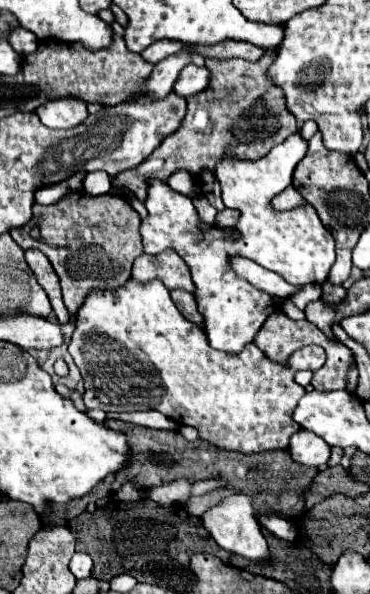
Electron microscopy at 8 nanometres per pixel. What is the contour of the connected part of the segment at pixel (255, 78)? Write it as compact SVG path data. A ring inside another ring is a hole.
M266 51L262 61L258 61L258 63L250 63L250 61L206 61L206 67L210 69L210 83L202 93L186 99L188 111L186 111L186 117L184 117L180 129L176 133L168 135L160 143L160 147L154 151L154 157L164 159L166 165L162 171L158 171L150 177L160 179L160 181L168 181L172 171L184 169L190 175L194 175L196 179L202 179L204 171L216 171L216 165L224 159L226 151L230 151L232 157L238 161L256 161L256 159L264 157L272 147L286 141L288 135L296 133L298 125L296 125L294 115L286 109L282 91L278 87L270 85L270 81L266 81L266 69L270 67L270 61L274 61L274 51Z

